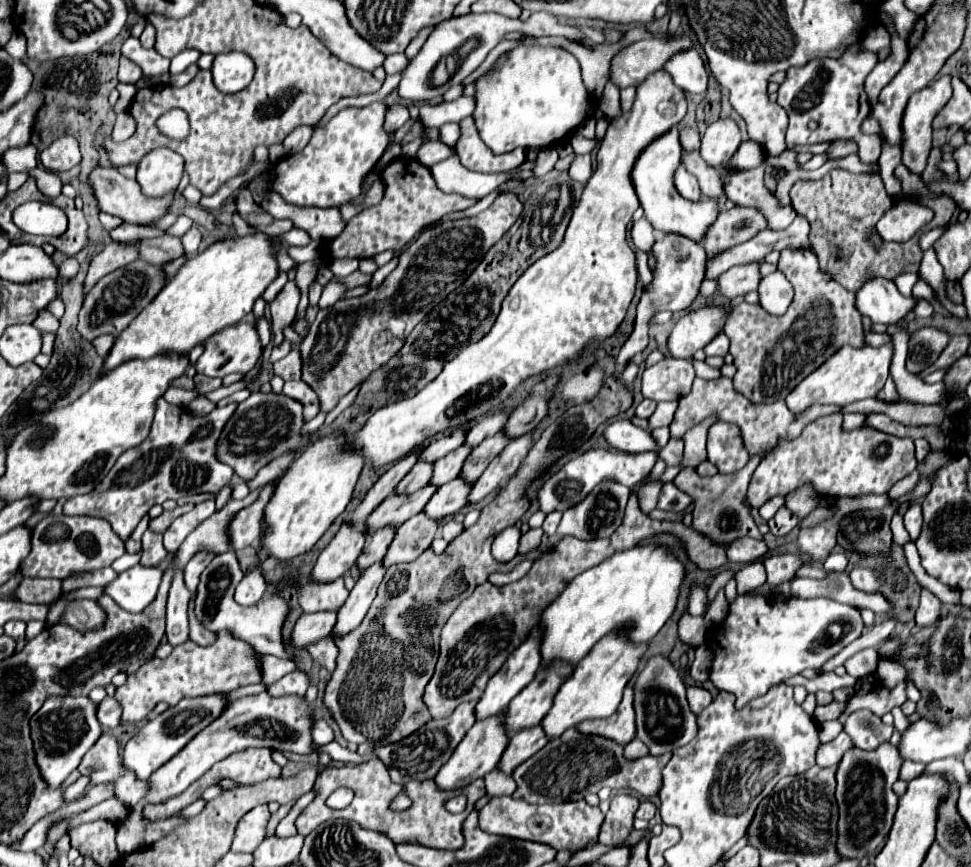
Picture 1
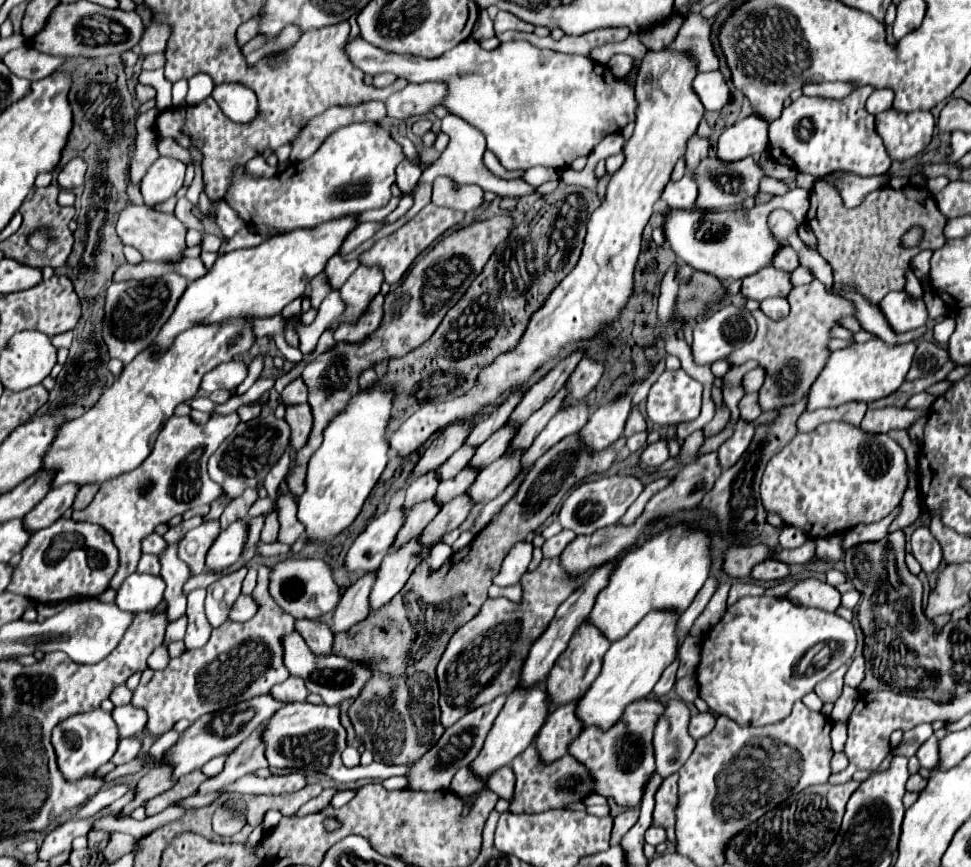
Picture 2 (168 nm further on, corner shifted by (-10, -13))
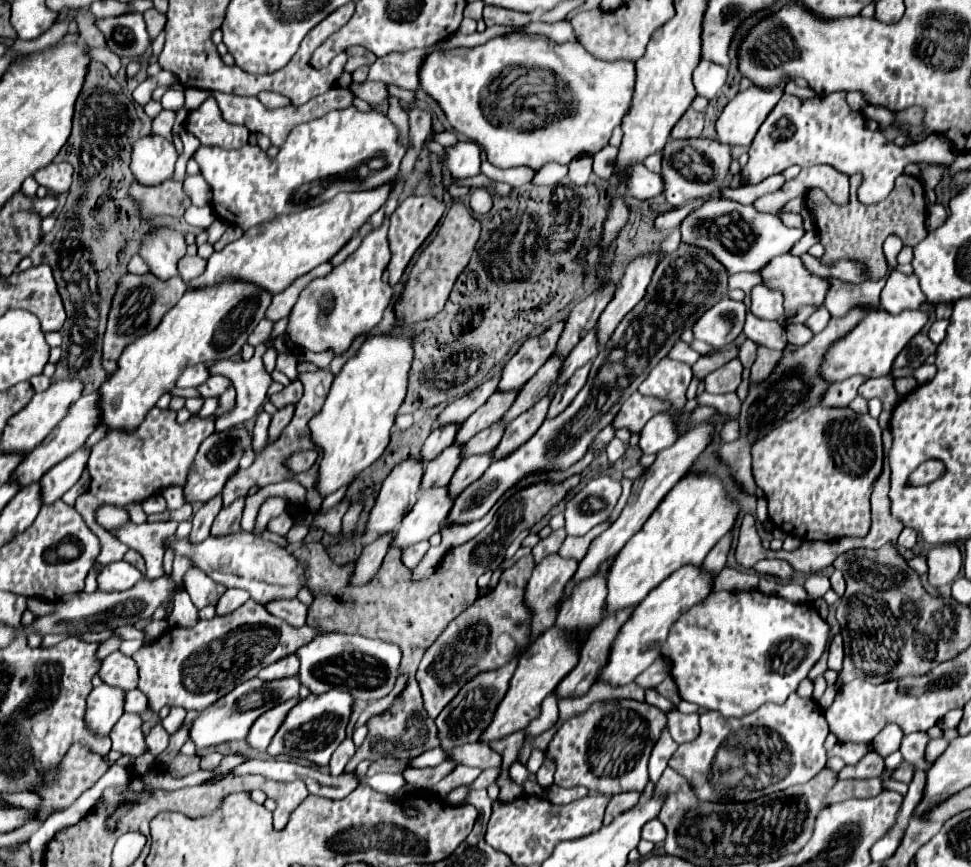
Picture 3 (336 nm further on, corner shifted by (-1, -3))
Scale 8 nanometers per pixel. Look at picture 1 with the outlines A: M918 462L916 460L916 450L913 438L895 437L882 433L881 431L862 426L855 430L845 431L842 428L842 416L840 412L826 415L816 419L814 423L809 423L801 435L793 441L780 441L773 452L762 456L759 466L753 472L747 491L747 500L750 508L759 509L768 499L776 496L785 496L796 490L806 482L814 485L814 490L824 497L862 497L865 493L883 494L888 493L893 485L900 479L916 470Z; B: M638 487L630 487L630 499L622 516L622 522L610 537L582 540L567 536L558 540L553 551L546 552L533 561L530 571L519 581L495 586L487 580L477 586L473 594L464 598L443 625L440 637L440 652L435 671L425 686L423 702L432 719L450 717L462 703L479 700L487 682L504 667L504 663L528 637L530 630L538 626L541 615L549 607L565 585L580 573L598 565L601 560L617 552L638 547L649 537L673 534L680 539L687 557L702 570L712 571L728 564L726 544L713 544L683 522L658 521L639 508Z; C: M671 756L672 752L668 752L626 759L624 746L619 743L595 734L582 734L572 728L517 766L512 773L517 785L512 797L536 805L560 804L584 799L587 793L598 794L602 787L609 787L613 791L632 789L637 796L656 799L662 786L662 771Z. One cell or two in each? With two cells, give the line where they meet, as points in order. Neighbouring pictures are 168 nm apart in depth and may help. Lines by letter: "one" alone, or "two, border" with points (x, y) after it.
A: one
B: one
C: one

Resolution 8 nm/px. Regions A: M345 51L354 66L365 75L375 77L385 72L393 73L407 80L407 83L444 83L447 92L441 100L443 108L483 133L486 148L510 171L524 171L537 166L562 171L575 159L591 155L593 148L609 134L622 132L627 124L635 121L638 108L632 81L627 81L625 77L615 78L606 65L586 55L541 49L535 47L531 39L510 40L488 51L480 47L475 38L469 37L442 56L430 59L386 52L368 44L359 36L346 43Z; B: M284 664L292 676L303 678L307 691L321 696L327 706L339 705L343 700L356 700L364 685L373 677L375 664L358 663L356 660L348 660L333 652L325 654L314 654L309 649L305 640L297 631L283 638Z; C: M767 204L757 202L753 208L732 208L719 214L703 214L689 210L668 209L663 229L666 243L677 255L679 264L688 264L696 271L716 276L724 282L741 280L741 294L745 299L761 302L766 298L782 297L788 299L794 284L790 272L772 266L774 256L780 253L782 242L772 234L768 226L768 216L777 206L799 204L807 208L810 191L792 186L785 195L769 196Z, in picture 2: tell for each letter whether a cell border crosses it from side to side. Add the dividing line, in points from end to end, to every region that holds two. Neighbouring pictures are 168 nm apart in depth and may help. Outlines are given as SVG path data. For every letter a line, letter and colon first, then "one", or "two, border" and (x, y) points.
A: one
B: one
C: two, border (771, 265), (766, 265), (747, 275), (742, 281)

